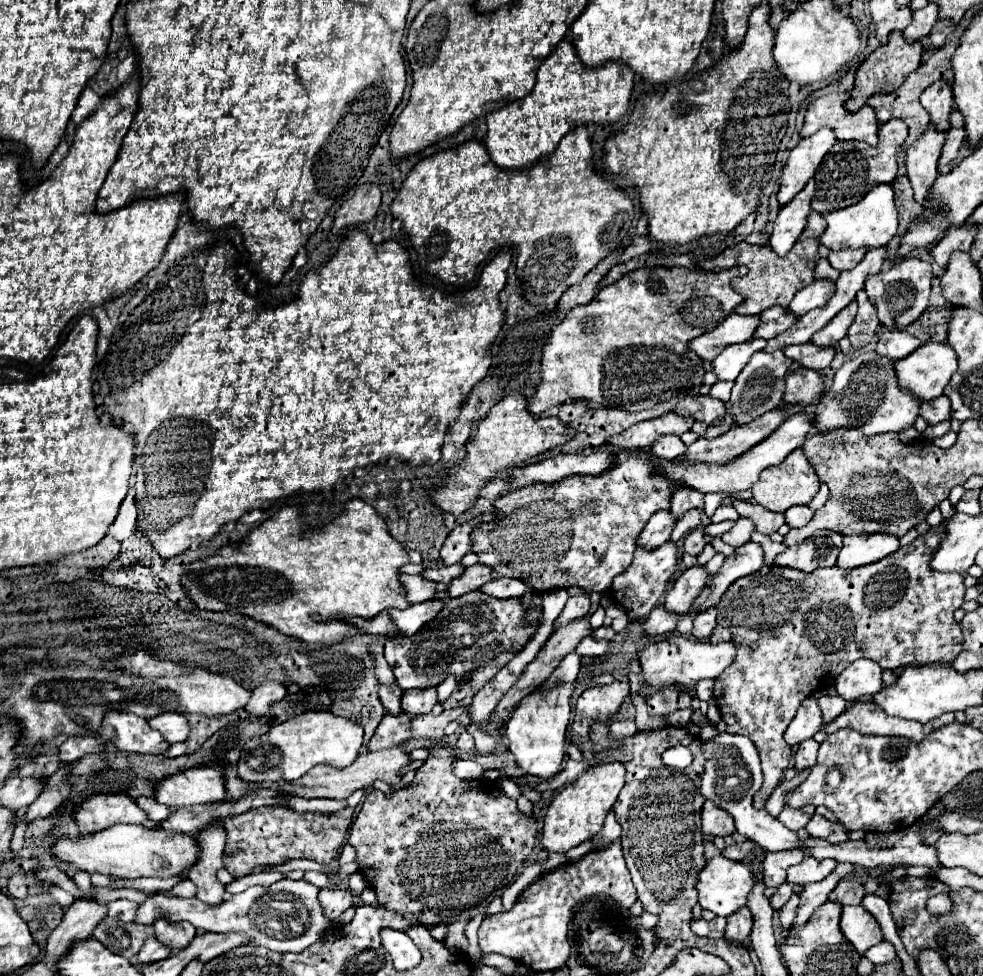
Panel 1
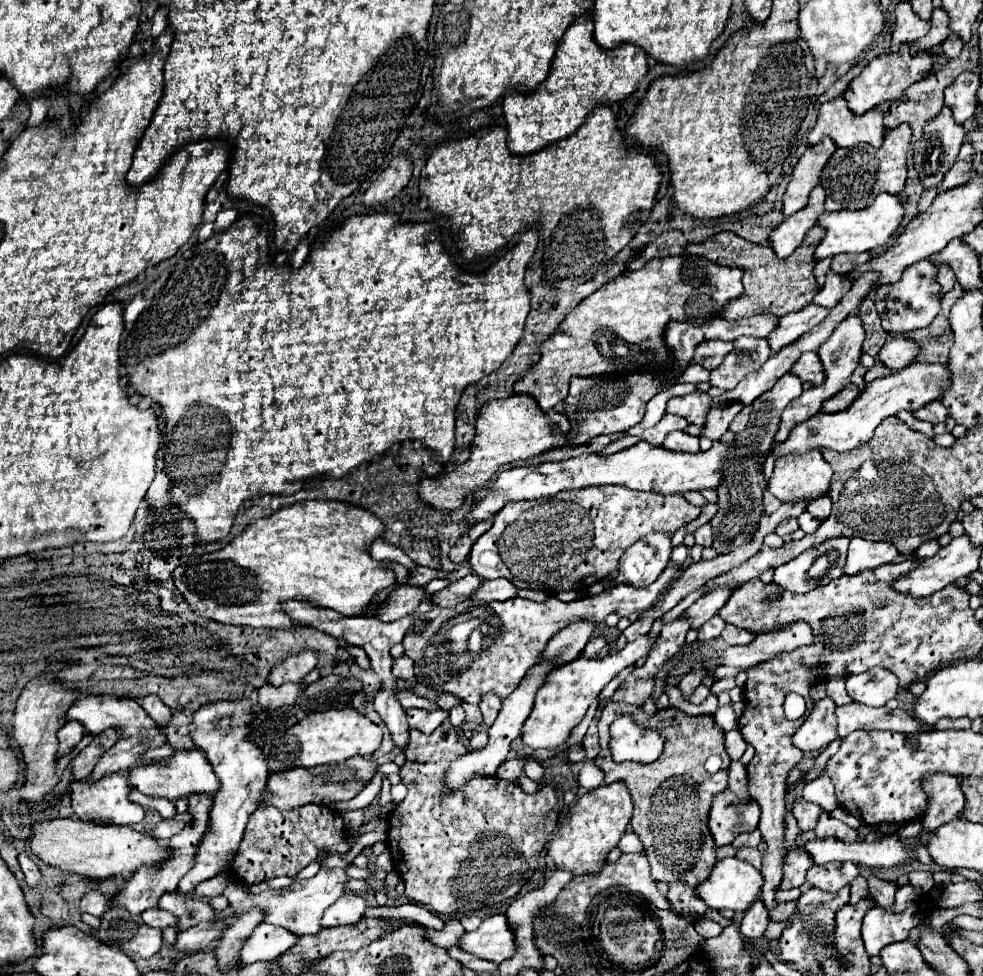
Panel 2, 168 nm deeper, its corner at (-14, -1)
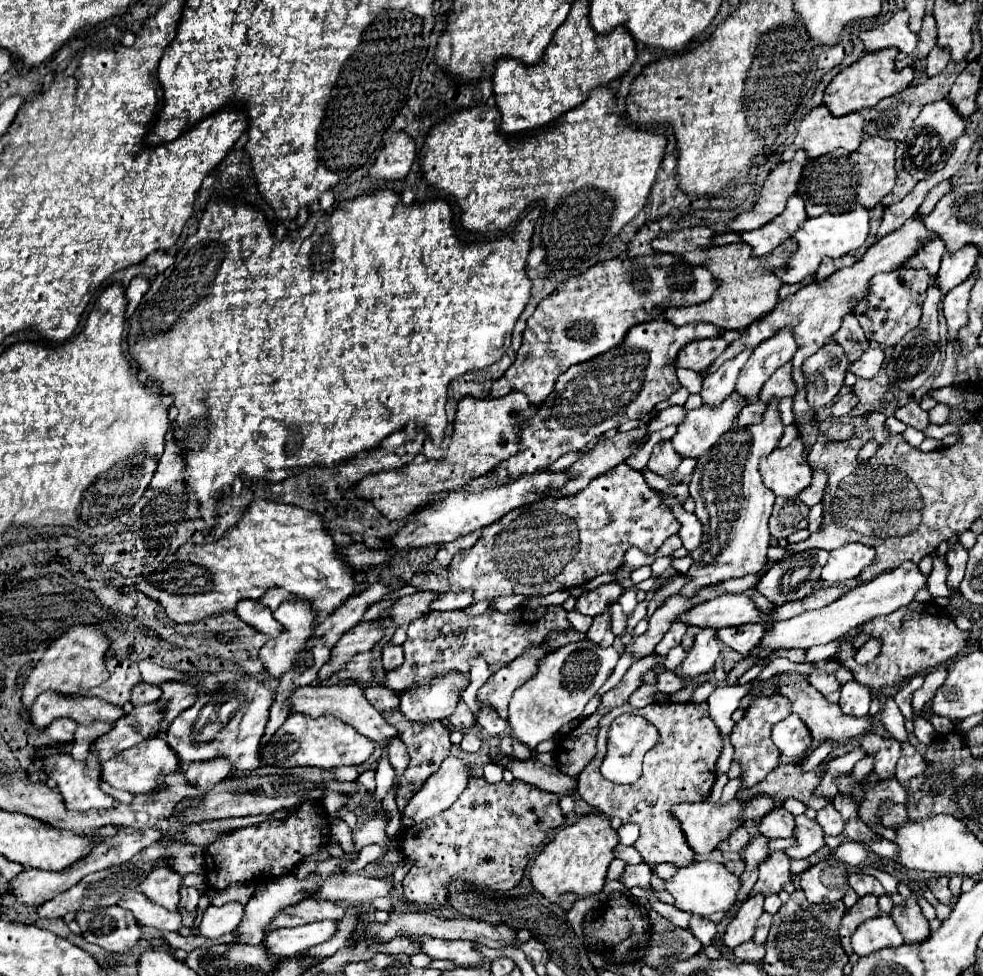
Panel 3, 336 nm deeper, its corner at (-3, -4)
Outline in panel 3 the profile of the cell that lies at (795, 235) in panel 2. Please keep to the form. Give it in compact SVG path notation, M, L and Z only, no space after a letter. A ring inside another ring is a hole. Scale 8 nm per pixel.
M795 194L791 196L791 200L787 200L787 208L781 216L777 216L775 220L757 230L743 232L741 238L753 248L753 256L757 258L769 256L779 244L789 240L805 220L807 220L805 202L799 194Z

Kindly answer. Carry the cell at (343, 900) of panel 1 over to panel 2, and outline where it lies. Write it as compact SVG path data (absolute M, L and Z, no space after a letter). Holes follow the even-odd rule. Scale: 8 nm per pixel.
M346 893L334 905L330 905L330 909L326 909L326 913L322 917L322 927L358 923L360 917L364 915L364 909L366 909L366 901L360 895Z

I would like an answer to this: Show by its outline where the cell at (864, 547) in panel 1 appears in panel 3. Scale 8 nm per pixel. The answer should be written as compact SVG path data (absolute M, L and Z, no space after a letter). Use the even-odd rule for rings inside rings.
M847 544L831 552L827 564L821 570L821 580L827 584L839 584L847 578L855 578L875 560L875 550L863 544Z

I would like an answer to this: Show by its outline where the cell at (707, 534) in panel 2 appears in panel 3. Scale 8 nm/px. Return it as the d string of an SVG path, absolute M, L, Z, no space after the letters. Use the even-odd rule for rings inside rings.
M663 494L663 498L665 498L665 504L675 512L677 520L681 522L679 538L683 540L683 546L685 546L689 552L691 552L691 550L695 550L695 548L701 544L701 534L703 534L703 530L701 530L701 524L699 524L699 520L697 520L697 516L695 516L695 514L685 512L685 510L683 510L683 506L681 506L673 496Z

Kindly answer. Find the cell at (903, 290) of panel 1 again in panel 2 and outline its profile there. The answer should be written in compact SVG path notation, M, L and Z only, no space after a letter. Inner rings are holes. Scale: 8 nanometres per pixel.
M918 261L904 269L900 281L892 285L884 285L874 293L874 303L878 309L878 317L882 321L882 329L892 335L902 335L914 329L928 327L932 319L940 313L940 285L936 281L938 267L930 261Z

